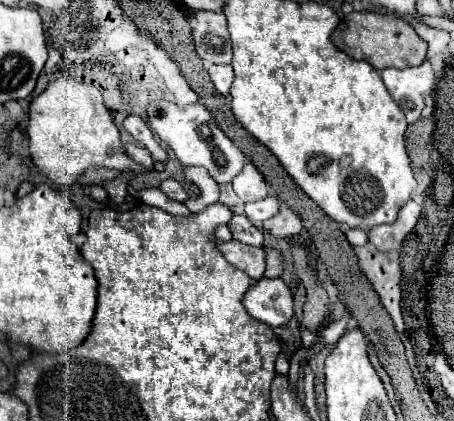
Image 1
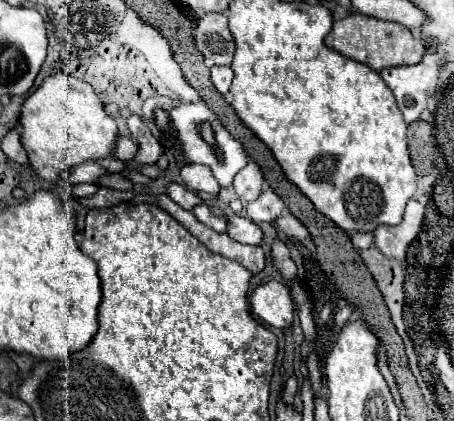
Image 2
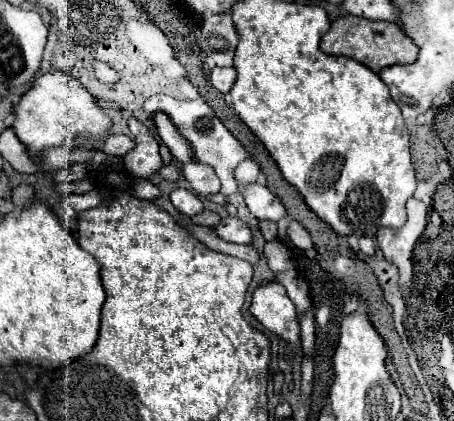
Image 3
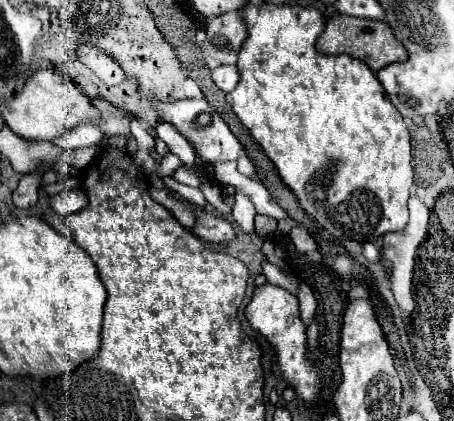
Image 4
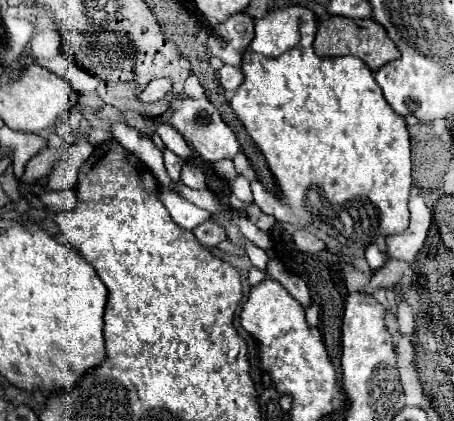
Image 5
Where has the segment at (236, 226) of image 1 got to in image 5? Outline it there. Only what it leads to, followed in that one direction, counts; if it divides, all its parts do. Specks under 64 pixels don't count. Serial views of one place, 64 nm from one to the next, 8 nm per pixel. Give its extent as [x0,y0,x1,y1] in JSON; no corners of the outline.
[194,220,226,250]

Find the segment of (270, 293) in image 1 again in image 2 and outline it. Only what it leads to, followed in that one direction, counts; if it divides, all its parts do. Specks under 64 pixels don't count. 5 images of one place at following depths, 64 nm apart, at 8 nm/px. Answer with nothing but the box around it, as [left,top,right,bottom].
[252,280,294,328]

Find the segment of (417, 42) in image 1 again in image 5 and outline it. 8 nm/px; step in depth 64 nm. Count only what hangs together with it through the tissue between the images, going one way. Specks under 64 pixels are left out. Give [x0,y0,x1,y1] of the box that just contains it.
[314,16,400,72]

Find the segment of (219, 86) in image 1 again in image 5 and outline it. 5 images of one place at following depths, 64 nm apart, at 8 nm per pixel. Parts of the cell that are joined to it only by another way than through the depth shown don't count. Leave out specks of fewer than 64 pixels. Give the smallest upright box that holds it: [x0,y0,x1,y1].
[220,66,244,90]

